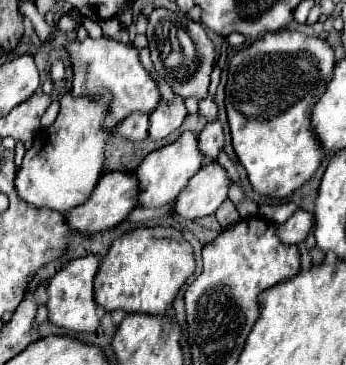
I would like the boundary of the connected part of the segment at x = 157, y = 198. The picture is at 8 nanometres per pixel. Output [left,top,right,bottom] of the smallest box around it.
[135,131,205,207]

